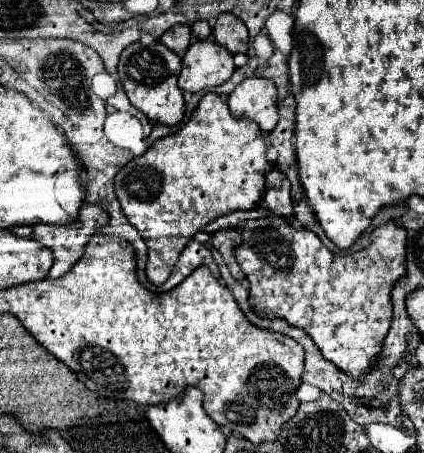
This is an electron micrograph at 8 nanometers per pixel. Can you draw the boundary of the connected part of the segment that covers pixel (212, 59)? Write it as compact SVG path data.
M200 40L194 42L182 58L178 86L186 92L220 86L232 76L234 70L236 66L232 54L228 54L226 48L222 48L214 40Z

